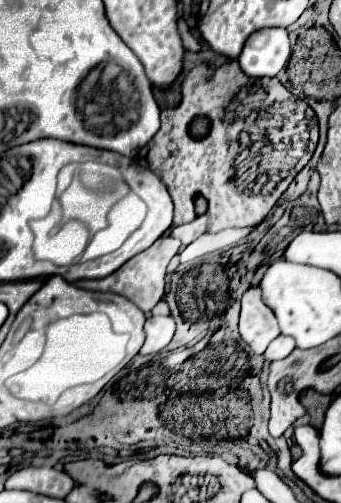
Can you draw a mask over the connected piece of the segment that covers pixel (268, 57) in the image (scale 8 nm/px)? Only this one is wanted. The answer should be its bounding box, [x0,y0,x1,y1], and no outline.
[238,27,292,77]

